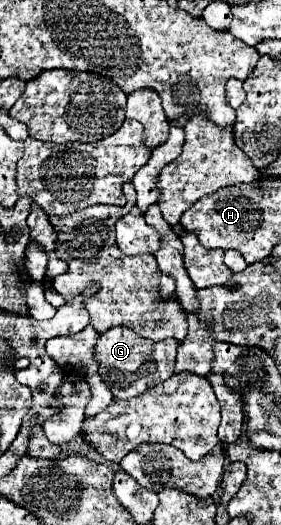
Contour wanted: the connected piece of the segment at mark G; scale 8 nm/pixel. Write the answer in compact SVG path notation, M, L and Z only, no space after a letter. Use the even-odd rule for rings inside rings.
M114 327L98 337L98 361L100 361L100 375L102 381L110 387L116 399L132 399L148 391L150 387L170 379L174 373L174 359L176 359L176 347L178 341L166 339L166 341L150 341L140 339L134 331L128 327Z

